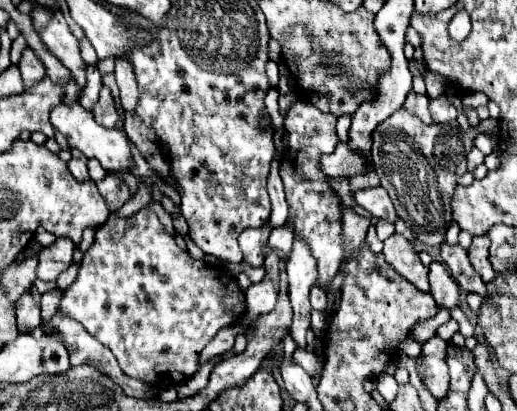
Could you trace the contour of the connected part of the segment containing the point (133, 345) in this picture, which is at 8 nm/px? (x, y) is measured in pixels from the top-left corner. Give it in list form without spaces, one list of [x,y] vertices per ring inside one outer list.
[[[142,207],[132,217],[110,213],[106,223],[96,229],[94,243],[82,257],[78,277],[68,289],[64,289],[58,307],[58,313],[76,319],[90,335],[106,345],[116,355],[126,375],[156,387],[170,387],[192,377],[196,373],[198,353],[204,345],[218,329],[234,325],[244,311],[246,299],[238,281],[230,273],[228,277],[224,273],[222,281],[216,267],[196,261],[188,251],[182,251],[150,207]]]

